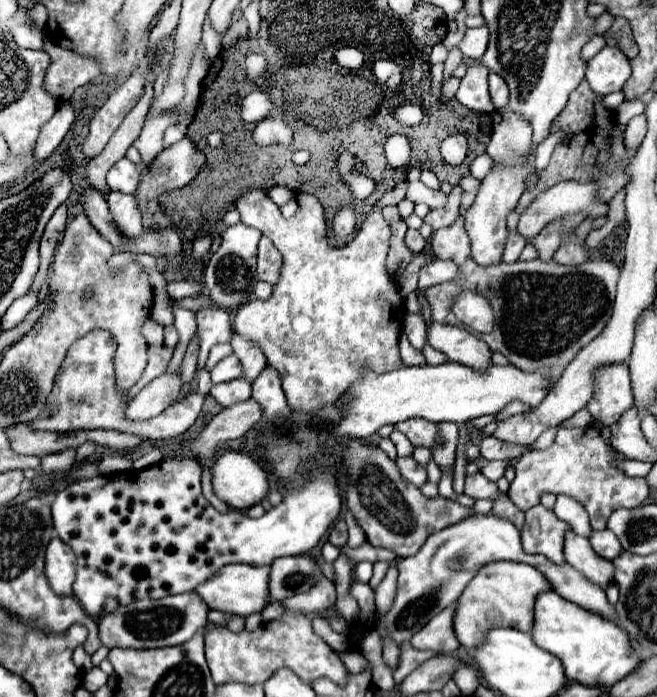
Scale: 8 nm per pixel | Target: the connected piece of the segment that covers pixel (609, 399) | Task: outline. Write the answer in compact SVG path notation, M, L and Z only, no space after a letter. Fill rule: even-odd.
M628 363L598 367L594 371L594 395L588 401L592 417L604 425L612 425L630 407L634 407L634 399L630 395Z

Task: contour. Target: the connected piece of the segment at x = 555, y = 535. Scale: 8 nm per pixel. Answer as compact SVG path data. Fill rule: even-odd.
M536 505L526 511L526 519L522 527L524 551L546 555L554 563L564 563L562 541L568 529L570 525L558 519L550 509Z

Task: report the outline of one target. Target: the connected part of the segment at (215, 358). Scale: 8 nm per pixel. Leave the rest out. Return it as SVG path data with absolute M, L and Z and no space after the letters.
M229 343L222 345L214 345L209 353L205 368L210 371L221 359L233 353L232 347Z

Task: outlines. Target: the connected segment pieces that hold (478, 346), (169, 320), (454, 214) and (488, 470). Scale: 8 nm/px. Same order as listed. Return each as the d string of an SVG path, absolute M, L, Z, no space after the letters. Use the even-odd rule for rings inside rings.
M428 323L428 343L442 351L450 361L462 363L468 367L484 369L490 365L490 347L484 341L476 339L470 331L446 325L446 323Z
M155 297L153 307L151 310L151 317L162 325L162 327L168 327L174 323L174 315L172 315L172 309L168 307L166 299L162 297Z
M456 185L452 193L448 195L448 205L444 209L434 209L424 217L424 223L432 227L432 231L438 231L442 227L450 227L454 219L458 219L461 209L462 187Z
M480 457L476 459L476 463L480 465L480 471L482 471L490 481L500 479L508 467L514 467L516 461L518 461L518 459L514 459L514 461L484 461L484 459L480 459Z

